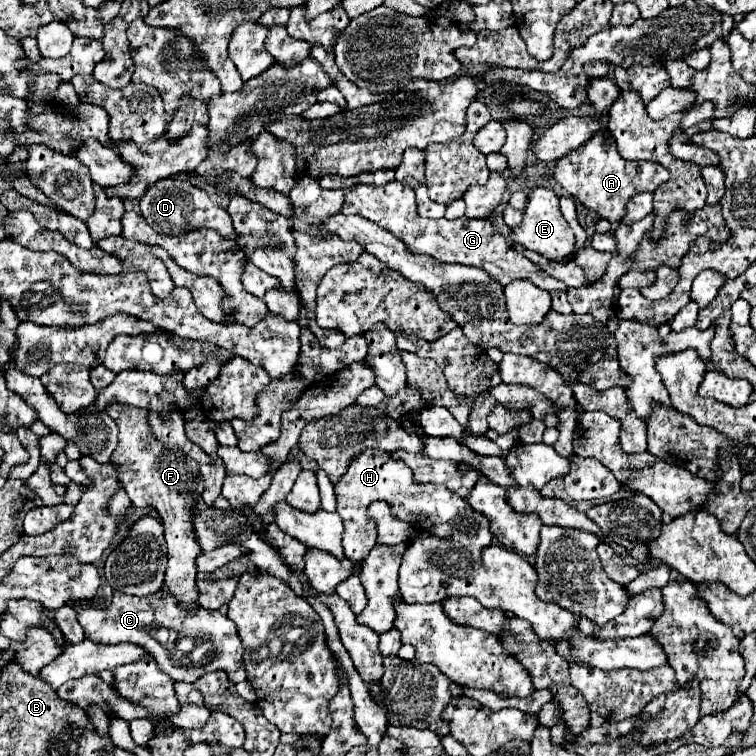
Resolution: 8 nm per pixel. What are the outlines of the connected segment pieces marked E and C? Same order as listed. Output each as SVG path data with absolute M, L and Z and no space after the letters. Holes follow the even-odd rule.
M534 187L528 193L528 207L524 209L524 221L520 227L516 227L510 233L510 241L520 243L526 249L536 251L552 261L572 261L576 255L576 247L574 247L576 239L558 209L558 197L554 195L552 189L546 189L546 187Z
M164 589L148 597L132 597L122 591L114 591L110 607L82 609L78 613L78 621L84 627L86 637L96 643L128 641L144 647L174 681L194 683L202 675L218 669L224 671L228 679L232 679L232 683L246 681L246 671L242 663L244 647L232 619L228 619L220 611L208 611L204 607L198 607L196 611L180 611L180 603L176 603L176 597L166 593ZM152 629L174 631L176 639L168 639L168 643L160 643L158 639L152 639L150 633ZM182 639L192 639L194 647L186 651L180 649L178 645L182 643Z

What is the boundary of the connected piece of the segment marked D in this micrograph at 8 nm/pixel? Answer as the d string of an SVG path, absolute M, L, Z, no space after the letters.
M168 177L148 187L144 197L140 199L140 213L154 231L164 235L184 235L188 231L210 227L210 229L222 231L224 238L238 241L228 211L218 207L204 189L194 187L190 181L184 181L184 179Z

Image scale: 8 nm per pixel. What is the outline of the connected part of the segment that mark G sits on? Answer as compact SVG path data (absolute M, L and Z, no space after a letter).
M392 181L384 187L372 187L372 185L358 185L354 189L346 189L346 201L342 207L344 215L360 215L378 227L390 231L400 241L406 243L406 247L412 253L424 253L434 257L436 261L444 263L460 263L460 265L474 265L490 273L500 285L508 285L514 279L532 279L534 285L546 291L566 291L567 287L562 281L548 277L544 271L540 271L532 261L528 261L522 253L514 251L508 241L504 241L504 235L492 225L488 219L468 219L460 217L456 221L448 219L422 219L416 211L416 199L410 187L404 187L398 181Z

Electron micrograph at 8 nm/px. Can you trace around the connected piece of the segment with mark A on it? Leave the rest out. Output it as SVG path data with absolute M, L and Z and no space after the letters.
M598 131L588 143L582 143L578 149L558 159L554 169L554 179L584 207L598 213L600 219L618 223L624 217L626 203L632 195L640 191L654 191L658 185L666 183L670 177L668 169L650 161L626 161L618 155L614 137L610 131Z

